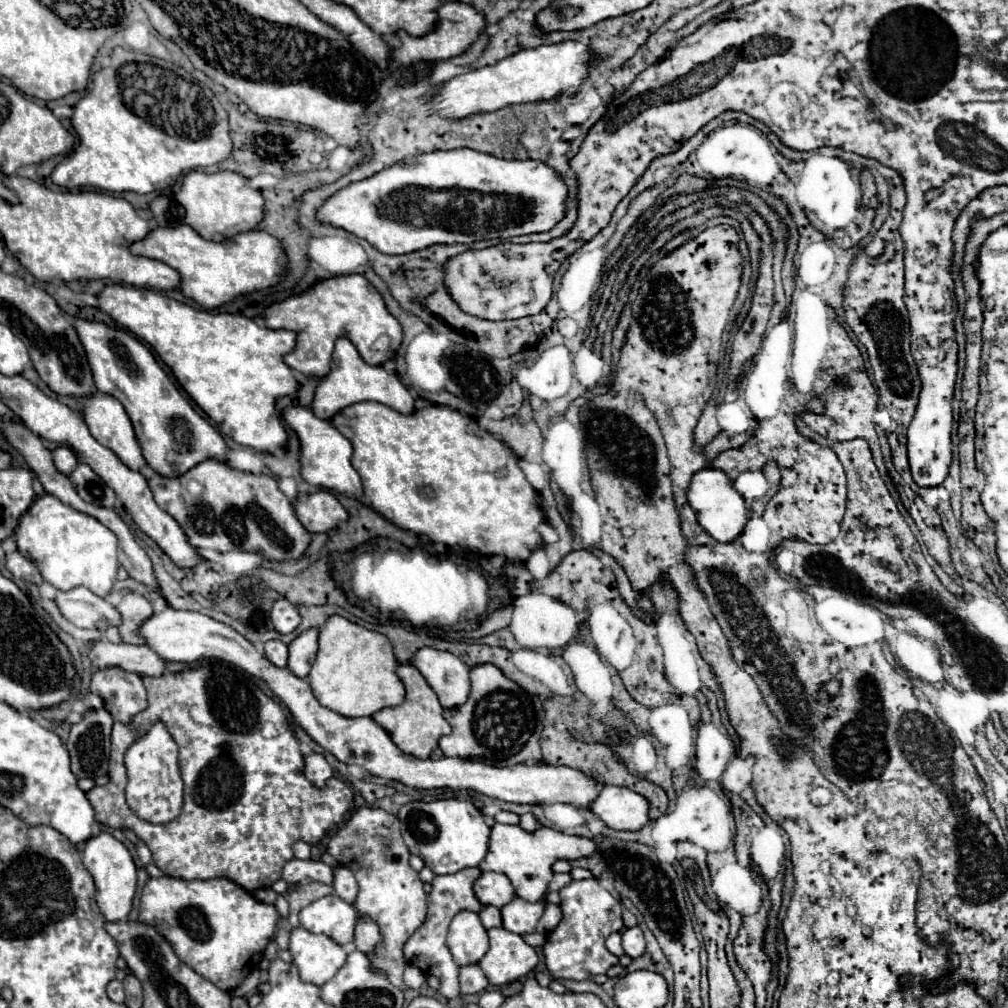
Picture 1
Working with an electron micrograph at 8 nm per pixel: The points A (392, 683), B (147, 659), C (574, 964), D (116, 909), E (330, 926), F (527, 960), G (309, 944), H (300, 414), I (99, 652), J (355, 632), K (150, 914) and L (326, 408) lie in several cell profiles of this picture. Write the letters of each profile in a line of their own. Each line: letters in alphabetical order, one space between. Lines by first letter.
A J
B I
C
D
E
F
G
H
K
L

